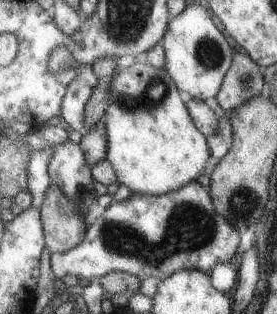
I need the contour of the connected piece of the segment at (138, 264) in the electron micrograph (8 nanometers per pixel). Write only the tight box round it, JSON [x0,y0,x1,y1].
[50,181,237,284]

